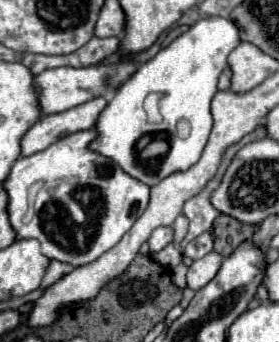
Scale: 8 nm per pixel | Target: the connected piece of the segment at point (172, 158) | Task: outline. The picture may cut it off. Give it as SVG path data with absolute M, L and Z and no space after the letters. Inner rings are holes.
M207 17L191 25L169 47L151 61L139 65L137 73L125 81L107 103L95 125L99 137L91 143L101 155L119 163L123 171L141 179L149 187L157 185L173 171L187 171L203 153L211 133L211 99L217 93L217 79L227 67L229 53L241 43L241 29L233 19ZM149 93L163 95L163 121L149 123L143 101Z

